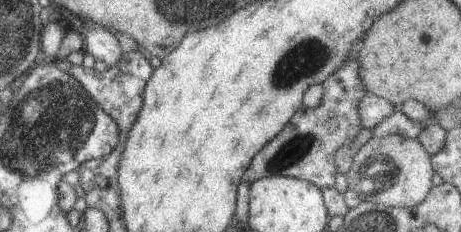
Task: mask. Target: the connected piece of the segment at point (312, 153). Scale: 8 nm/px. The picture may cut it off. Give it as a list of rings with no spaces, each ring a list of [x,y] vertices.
[[[354,48],[347,61],[339,71],[327,77],[321,84],[325,87],[325,95],[319,107],[303,106],[287,125],[264,145],[251,160],[249,169],[245,171],[242,181],[253,183],[257,179],[273,177],[273,175],[299,178],[309,181],[320,190],[335,186],[335,175],[338,173],[335,161],[335,151],[339,145],[353,147],[355,137],[363,128],[359,121],[359,101],[367,92],[359,77],[359,62]]]

